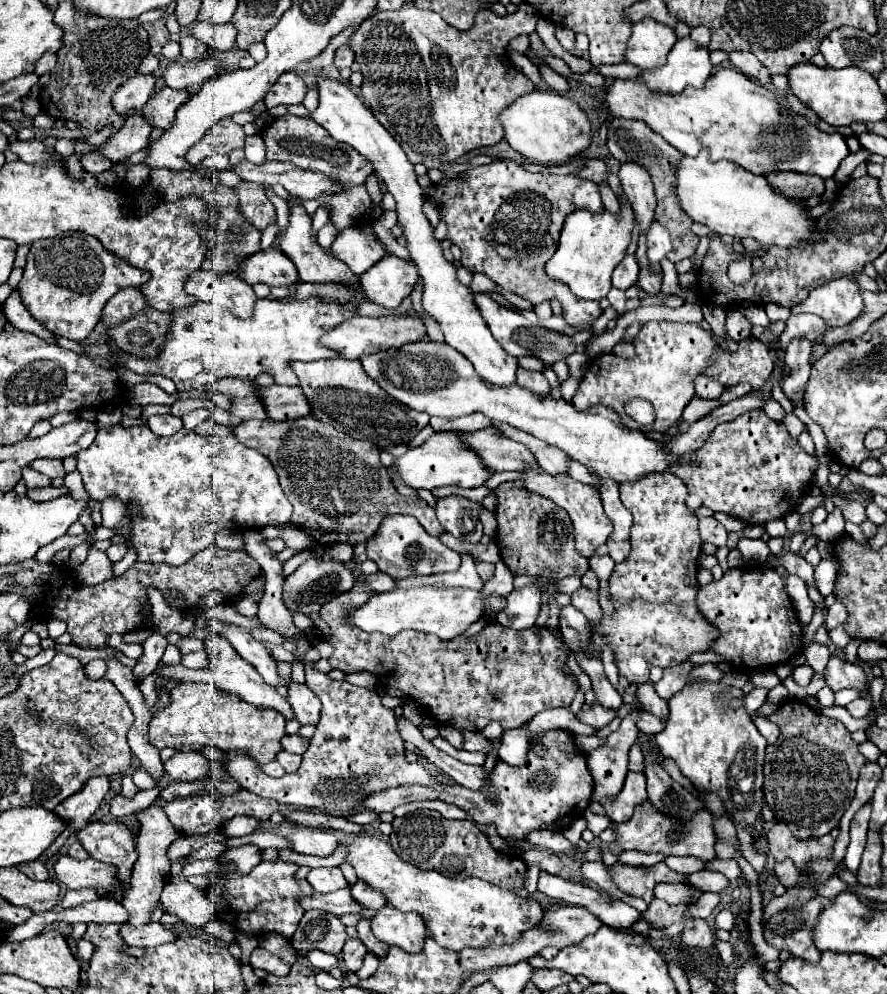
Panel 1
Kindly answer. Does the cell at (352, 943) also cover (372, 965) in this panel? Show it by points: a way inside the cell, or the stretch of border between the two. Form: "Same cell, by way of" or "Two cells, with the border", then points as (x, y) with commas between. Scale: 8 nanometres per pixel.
Two cells, with the border (356, 973), (362, 968), (364, 957), (366, 954), (368, 954), (368, 952)

